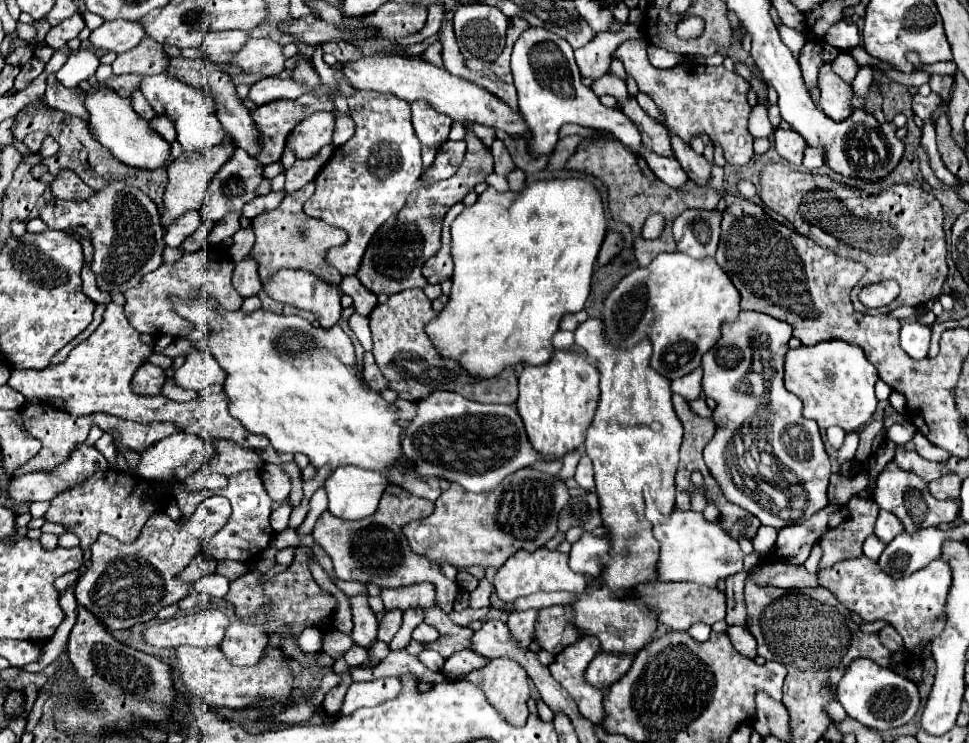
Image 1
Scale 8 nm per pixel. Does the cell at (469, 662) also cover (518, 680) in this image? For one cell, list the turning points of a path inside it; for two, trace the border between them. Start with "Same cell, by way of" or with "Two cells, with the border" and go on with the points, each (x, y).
Two cells, with the border (466, 678), (466, 675), (468, 675), (468, 673), (481, 669), (482, 667), (484, 667), (484, 665), (486, 665), (486, 663), (488, 663), (489, 660)

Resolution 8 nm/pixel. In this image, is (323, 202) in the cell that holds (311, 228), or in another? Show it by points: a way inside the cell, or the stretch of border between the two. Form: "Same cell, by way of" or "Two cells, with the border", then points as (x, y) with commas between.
Two cells, with the border (314, 182), (314, 194), (304, 203), (303, 210), (310, 217), (321, 219), (322, 221), (325, 221), (328, 225), (331, 225), (332, 227), (342, 229)

